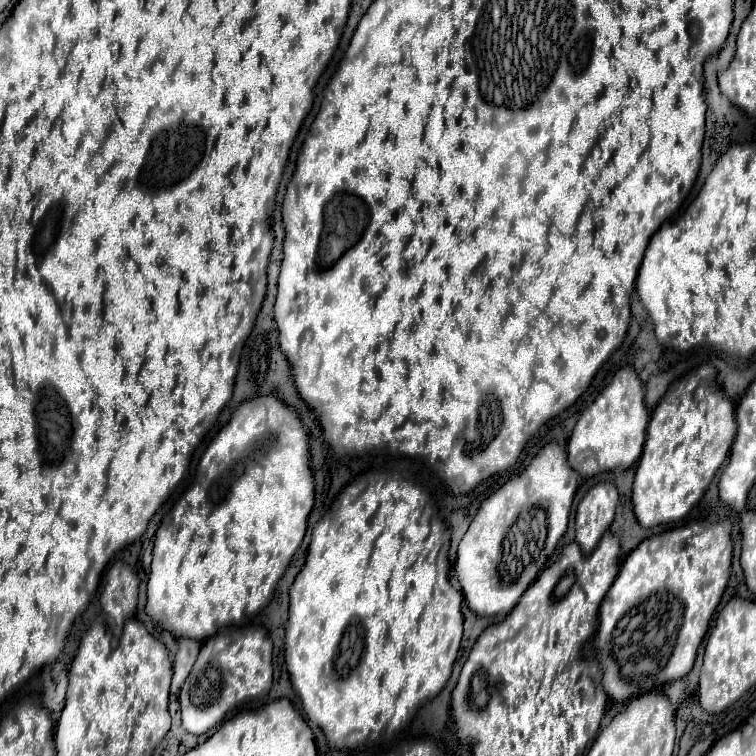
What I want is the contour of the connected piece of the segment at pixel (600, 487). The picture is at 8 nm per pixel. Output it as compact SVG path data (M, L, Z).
M599 482L587 490L577 506L575 514L575 542L581 546L583 554L591 554L599 538L609 530L619 494L613 482Z

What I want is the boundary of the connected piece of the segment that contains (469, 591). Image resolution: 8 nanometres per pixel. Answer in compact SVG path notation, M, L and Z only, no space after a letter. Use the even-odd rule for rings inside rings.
M549 442L537 452L531 464L517 478L511 478L497 492L493 492L489 498L481 502L469 530L459 542L459 552L455 562L455 574L461 582L465 602L475 614L479 616L509 614L515 608L523 592L533 584L533 580L545 568L549 556L553 554L561 536L565 534L577 486L579 486L579 474L567 464L565 446Z

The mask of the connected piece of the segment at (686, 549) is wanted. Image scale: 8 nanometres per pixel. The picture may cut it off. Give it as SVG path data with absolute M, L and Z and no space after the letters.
M729 518L717 522L693 522L643 540L625 558L613 586L601 602L599 628L593 642L593 648L599 652L597 658L601 658L599 662L603 666L603 688L611 700L625 702L689 674L697 648L709 630L711 616L729 582L733 558L731 528L733 524Z

